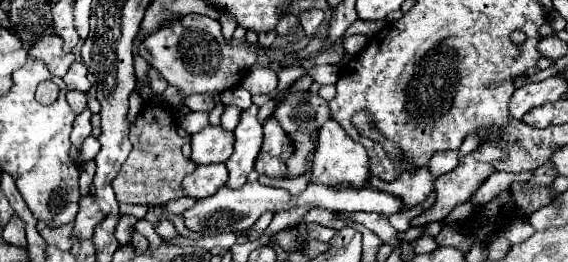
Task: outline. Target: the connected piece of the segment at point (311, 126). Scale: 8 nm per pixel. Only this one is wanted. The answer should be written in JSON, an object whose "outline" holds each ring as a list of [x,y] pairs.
{"outline":[[[285,89],[277,95],[277,109],[273,113],[273,117],[279,121],[281,129],[285,131],[285,135],[289,137],[289,141],[293,143],[293,155],[287,159],[287,179],[299,177],[307,173],[307,163],[313,159],[315,153],[315,139],[313,135],[325,125],[325,121],[331,119],[329,113],[329,103],[319,97],[317,93],[309,93],[309,91],[293,91],[293,89]]]}

